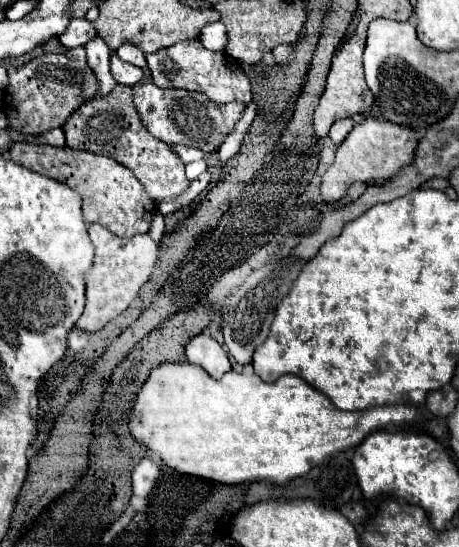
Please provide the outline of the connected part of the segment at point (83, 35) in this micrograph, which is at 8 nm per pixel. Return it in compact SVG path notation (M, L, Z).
M72 19L70 25L66 27L66 31L62 35L58 35L58 41L66 47L66 49L72 49L72 47L80 47L80 45L86 45L92 37L94 37L96 29L90 21L86 19Z

